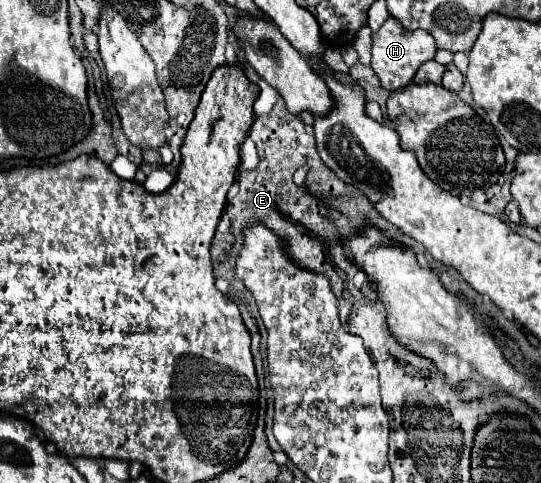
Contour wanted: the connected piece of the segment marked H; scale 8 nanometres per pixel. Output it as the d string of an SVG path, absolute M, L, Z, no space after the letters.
M389 17L381 27L379 31L373 33L373 49L371 49L371 67L373 71L377 73L379 81L381 81L381 87L387 89L387 91L397 91L397 89L403 89L411 83L413 75L417 73L417 69L433 59L437 53L437 47L435 47L435 39L429 31L423 31L423 29L417 29L417 31L407 31L399 21L395 21L393 17Z

